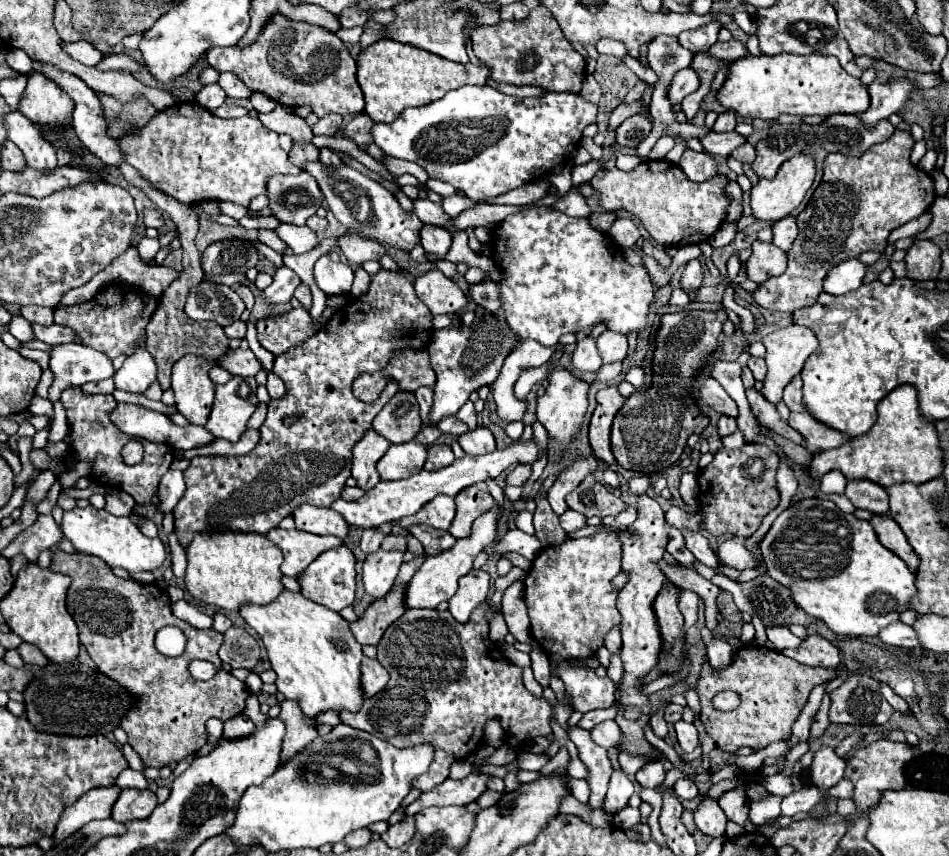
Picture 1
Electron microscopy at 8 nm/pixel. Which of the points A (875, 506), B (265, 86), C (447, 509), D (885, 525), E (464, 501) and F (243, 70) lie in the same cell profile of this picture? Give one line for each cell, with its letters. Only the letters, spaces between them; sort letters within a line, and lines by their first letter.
A
B F
C
D
E

